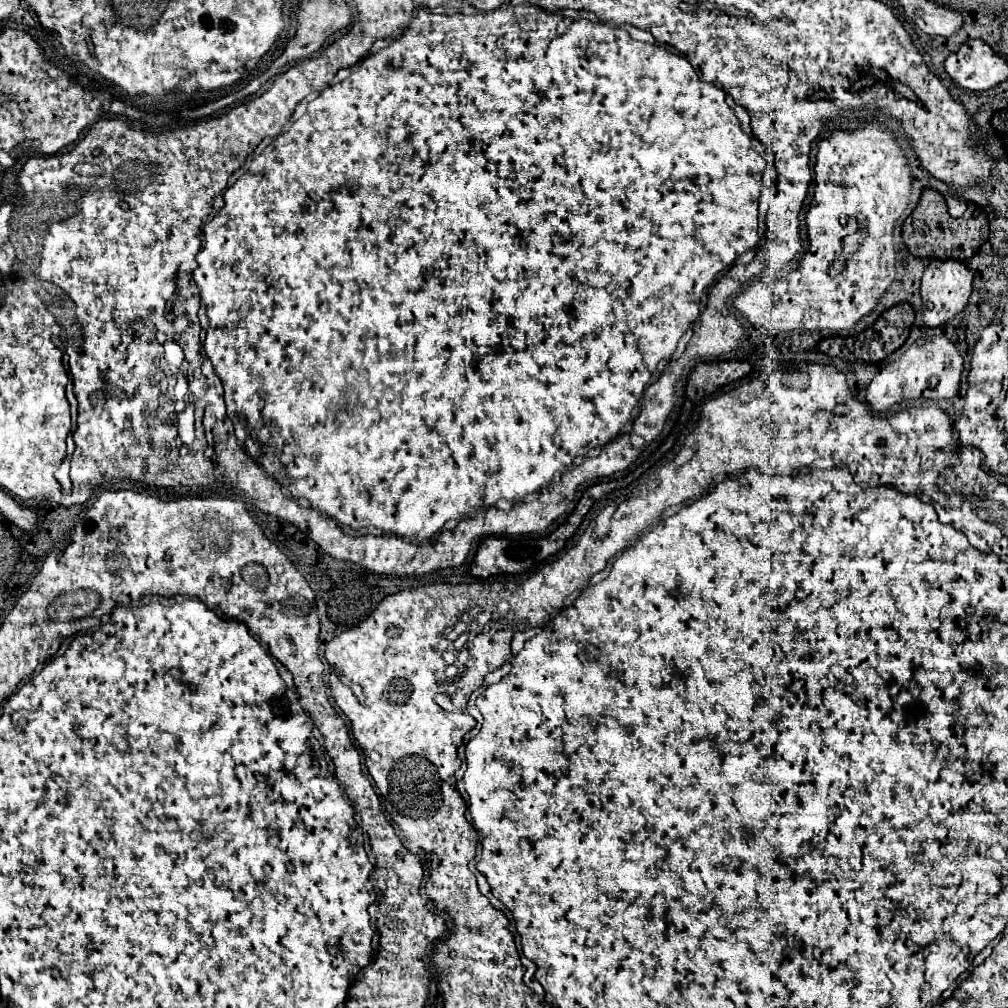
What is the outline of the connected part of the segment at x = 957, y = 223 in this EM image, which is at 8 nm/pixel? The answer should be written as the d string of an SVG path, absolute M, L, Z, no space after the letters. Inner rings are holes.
M929 187L923 189L917 207L903 223L903 241L907 249L915 257L925 257L925 259L967 261L987 239L989 239L989 225L987 225L987 215L981 207L969 203L965 213L955 219L947 211L945 197Z

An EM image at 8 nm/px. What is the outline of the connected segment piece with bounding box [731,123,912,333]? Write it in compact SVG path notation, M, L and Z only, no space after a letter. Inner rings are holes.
M869 123L869 125L865 125L865 127L861 127L861 129L857 129L857 131L853 131L853 133L847 133L847 131L835 131L833 135L829 135L829 137L825 137L825 139L821 139L819 141L819 153L817 153L817 157L819 157L819 161L815 163L815 187L813 193L813 201L811 201L811 207L809 207L809 211L807 211L807 235L809 235L809 249L806 249L804 253L801 249L801 253L797 255L797 259L793 259L791 263L789 263L788 267L785 270L785 267L779 271L771 271L771 269L766 268L762 274L753 279L751 282L746 283L742 286L741 290L731 297L732 305L738 311L743 313L743 317L746 318L753 327L756 329L762 328L767 329L767 331L771 331L771 333L781 333L781 331L792 331L792 330L830 330L833 332L840 331L851 331L855 327L855 323L863 317L863 315L867 315L875 305L877 305L877 299L887 291L887 287L893 283L893 279L895 279L895 249L893 249L893 229L897 218L900 218L903 214L904 210L908 205L908 199L911 194L911 170L907 169L907 161L905 161L905 157L903 157L903 153L901 153L901 149L895 145L895 141L893 141L893 137L887 133L887 131L883 131L881 127L879 127L879 123ZM841 215L847 215L847 223L845 225L841 225L841 221L839 221L839 217ZM857 227L865 227L863 229L863 241L859 243L859 249L845 261L845 267L839 271L839 273L835 273L835 275L831 275L829 273L829 269L833 269L833 265L835 265L835 261L843 255L843 247L845 247L845 237L849 237L849 235L853 235L855 231L857 231Z

